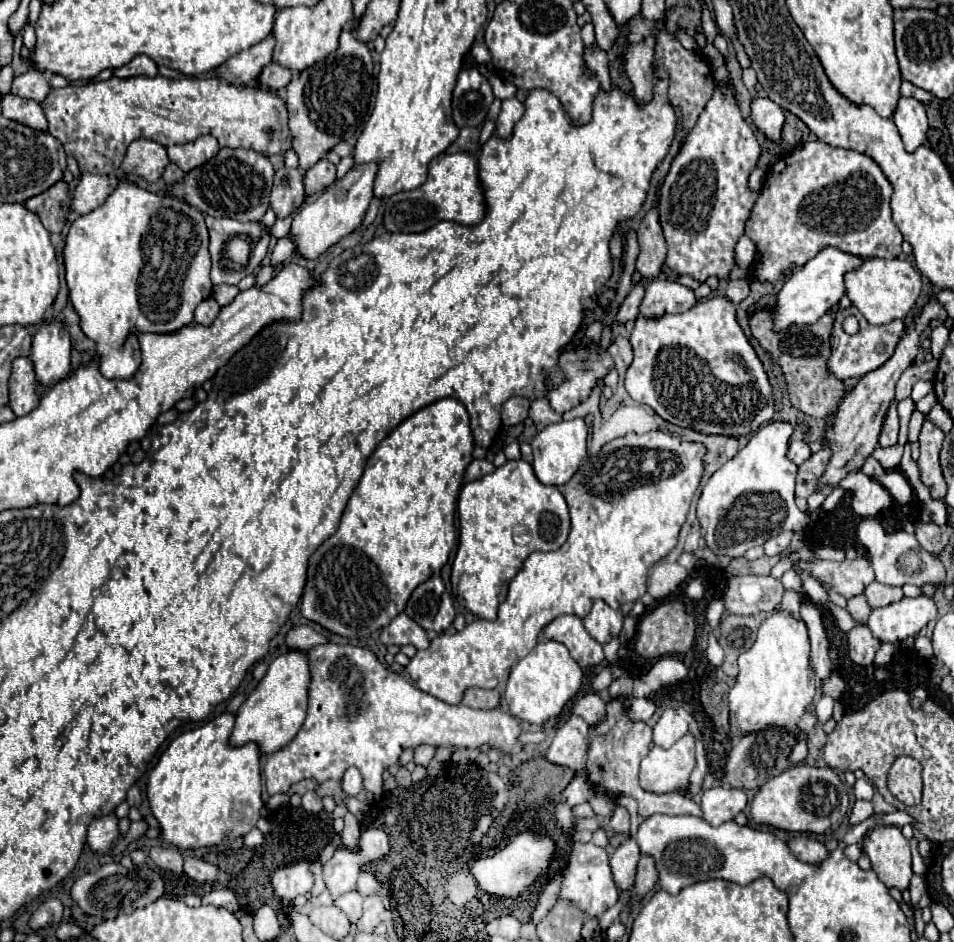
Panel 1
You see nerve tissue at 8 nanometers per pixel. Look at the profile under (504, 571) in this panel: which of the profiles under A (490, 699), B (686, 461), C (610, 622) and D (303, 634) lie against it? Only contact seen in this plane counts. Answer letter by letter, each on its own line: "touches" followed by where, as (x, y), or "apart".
A: apart
B: touches (531, 553)
C: apart
D: apart

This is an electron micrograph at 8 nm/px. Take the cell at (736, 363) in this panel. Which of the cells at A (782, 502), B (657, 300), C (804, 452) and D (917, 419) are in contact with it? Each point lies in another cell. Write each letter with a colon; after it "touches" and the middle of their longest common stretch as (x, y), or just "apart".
A: touches (760, 427)
B: touches (668, 312)
C: apart
D: apart

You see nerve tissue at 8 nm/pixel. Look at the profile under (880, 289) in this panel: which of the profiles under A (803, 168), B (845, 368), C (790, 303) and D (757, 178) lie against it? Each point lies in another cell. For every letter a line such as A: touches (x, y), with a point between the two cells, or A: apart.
A: touches (884, 258)
B: touches (872, 323)
C: touches (849, 271)
D: apart

